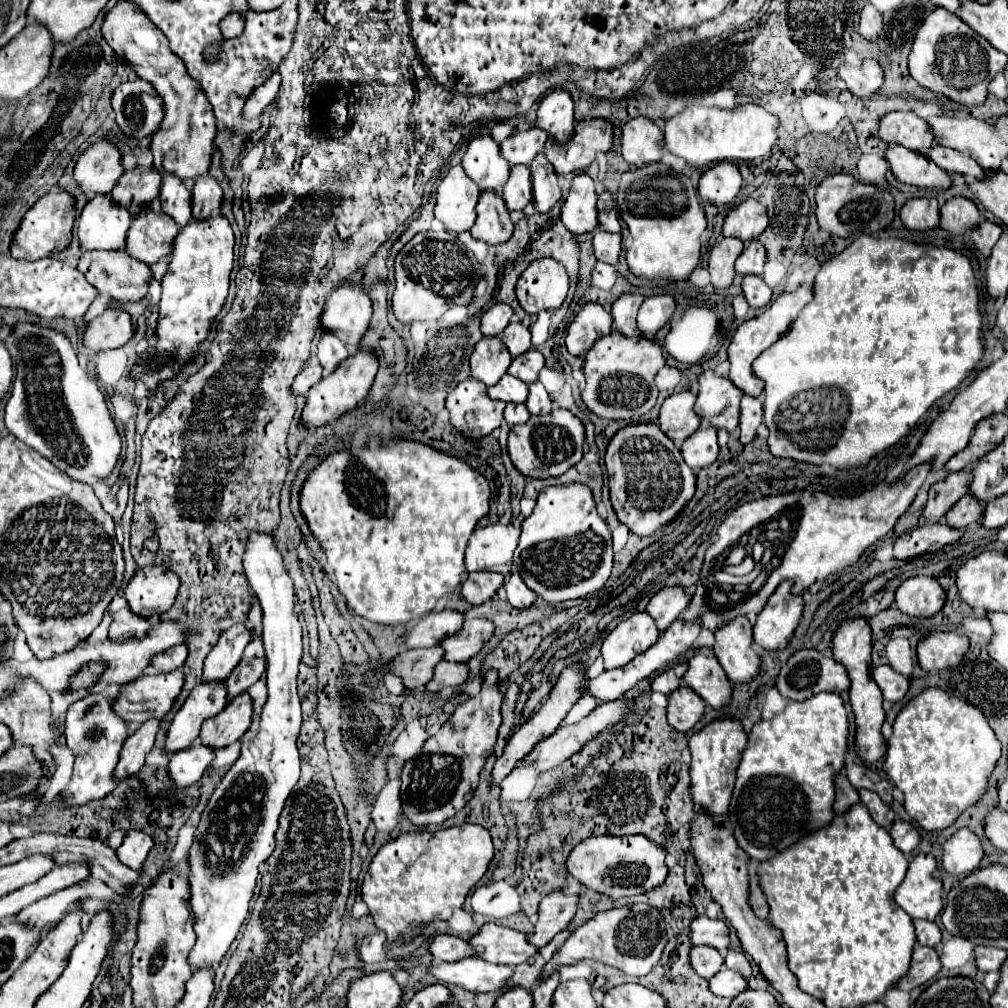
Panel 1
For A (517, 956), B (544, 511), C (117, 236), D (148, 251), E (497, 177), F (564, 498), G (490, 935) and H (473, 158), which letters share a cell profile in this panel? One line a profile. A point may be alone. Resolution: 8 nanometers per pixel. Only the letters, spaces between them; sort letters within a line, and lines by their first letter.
A G
B F
C
D
E H

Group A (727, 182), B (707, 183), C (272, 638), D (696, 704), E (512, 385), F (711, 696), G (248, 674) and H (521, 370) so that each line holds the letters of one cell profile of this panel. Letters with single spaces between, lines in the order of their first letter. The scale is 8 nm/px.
A B
C
D
E
F
G
H

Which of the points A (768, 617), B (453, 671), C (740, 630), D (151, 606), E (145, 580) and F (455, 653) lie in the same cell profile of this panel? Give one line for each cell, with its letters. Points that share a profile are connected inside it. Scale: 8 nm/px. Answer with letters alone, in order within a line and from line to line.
A
B
C
D E
F

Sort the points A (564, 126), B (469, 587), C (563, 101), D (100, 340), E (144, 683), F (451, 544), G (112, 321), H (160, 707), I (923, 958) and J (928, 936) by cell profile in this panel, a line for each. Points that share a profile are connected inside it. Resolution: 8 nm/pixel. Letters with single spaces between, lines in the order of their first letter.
A C
B
D G
E H
F
I
J

